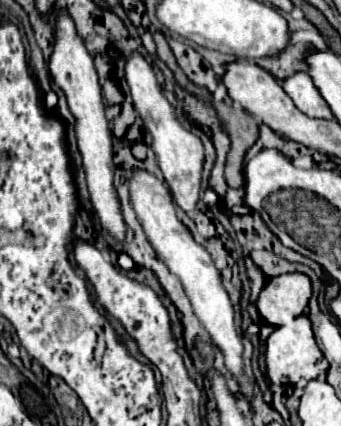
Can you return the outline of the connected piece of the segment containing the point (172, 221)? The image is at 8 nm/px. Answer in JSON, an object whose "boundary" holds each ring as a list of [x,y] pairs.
{"boundary":[[[134,168],[132,176],[128,180],[128,192],[130,192],[130,204],[132,204],[136,216],[142,224],[146,236],[148,236],[148,242],[156,250],[158,258],[170,268],[170,272],[174,272],[180,278],[186,294],[194,306],[198,320],[204,324],[206,332],[210,334],[212,344],[222,350],[226,368],[236,376],[240,390],[244,394],[250,394],[252,392],[250,380],[242,372],[242,344],[240,344],[240,334],[234,326],[234,308],[232,308],[232,302],[228,298],[228,292],[222,286],[220,272],[214,268],[210,254],[206,252],[204,246],[194,242],[188,228],[178,220],[176,204],[172,204],[170,192],[162,180],[154,178],[146,170]]]}

